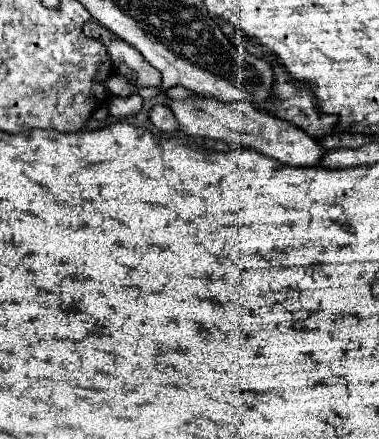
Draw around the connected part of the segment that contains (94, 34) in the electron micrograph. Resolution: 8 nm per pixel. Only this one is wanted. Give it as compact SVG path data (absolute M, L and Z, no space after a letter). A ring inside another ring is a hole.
M96 20L86 22L84 26L84 34L90 38L96 38L100 42L106 42L108 54L116 66L116 70L120 74L126 74L126 78L136 84L136 86L154 86L154 88L162 88L162 74L150 66L138 50L134 50L134 46L126 44L124 40L116 38L110 30L106 30L104 26L100 26Z

